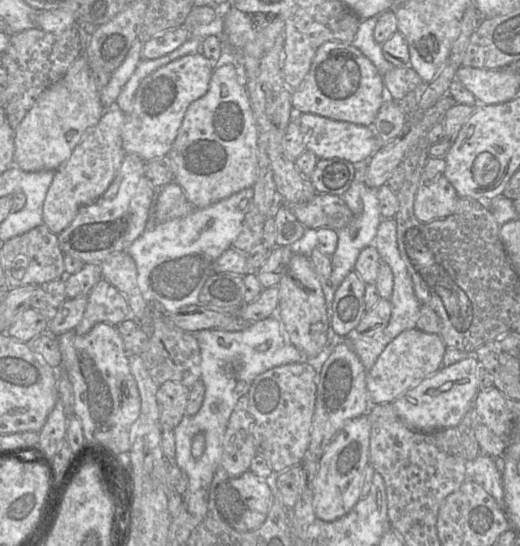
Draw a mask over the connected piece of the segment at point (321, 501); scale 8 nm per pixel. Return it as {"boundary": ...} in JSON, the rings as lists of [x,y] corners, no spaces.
{"boundary":[[[367,412],[348,420],[320,457],[318,471],[312,482],[313,508],[317,519],[335,521],[347,514],[361,499],[364,471],[370,464],[370,431]]]}

